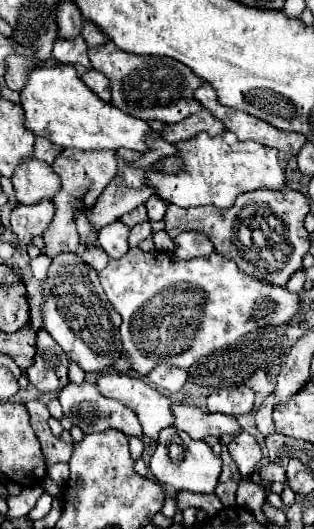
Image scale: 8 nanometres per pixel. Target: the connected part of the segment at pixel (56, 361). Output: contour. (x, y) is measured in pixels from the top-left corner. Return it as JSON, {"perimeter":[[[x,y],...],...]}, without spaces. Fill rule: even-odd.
{"perimeter":[[[40,328],[38,348],[34,364],[26,370],[26,376],[32,386],[42,394],[58,392],[68,384],[68,358],[64,350],[52,340],[52,336]]]}

